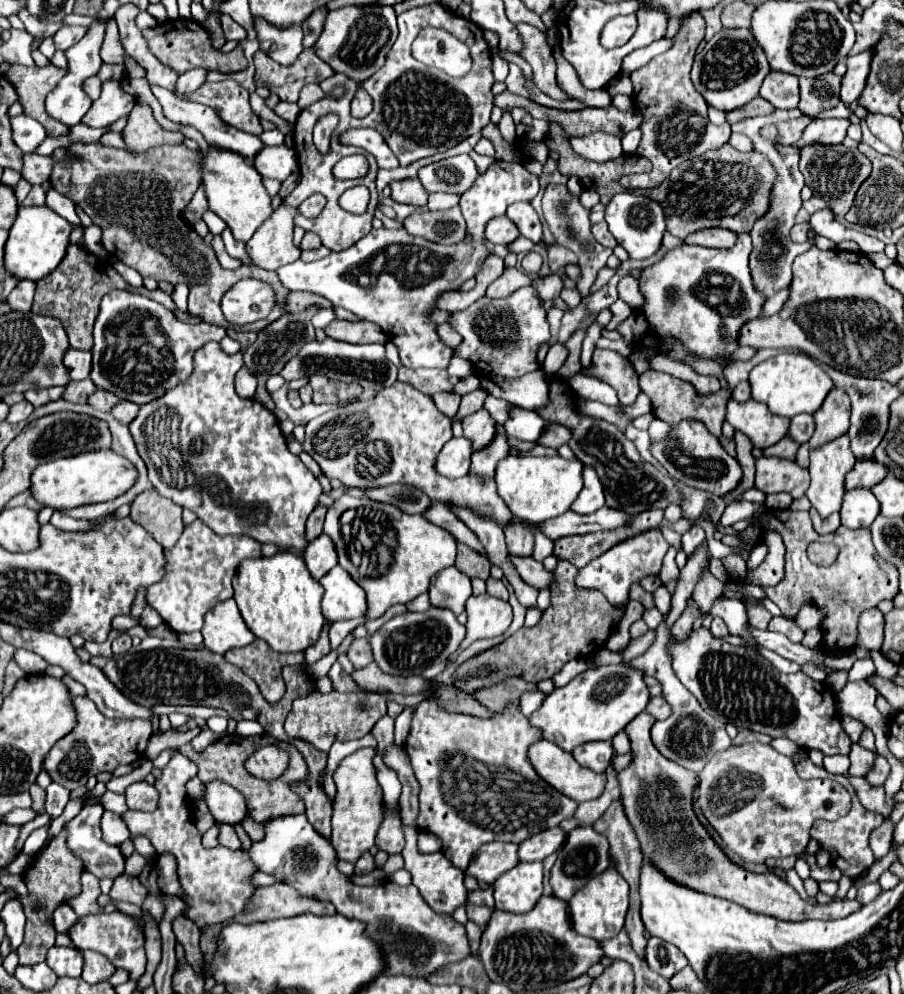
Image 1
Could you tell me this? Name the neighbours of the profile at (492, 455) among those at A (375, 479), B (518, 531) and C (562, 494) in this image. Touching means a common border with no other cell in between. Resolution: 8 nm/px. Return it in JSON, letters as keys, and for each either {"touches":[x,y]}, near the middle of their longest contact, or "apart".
{"A":{"touches":[479,476]},"B":"apart","C":{"touches":[498,463]}}

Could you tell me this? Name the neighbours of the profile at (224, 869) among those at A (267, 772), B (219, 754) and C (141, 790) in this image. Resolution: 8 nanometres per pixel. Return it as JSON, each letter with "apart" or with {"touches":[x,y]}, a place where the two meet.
{"A":"apart","B":{"touches":[190,760]},"C":{"touches":[157,804]}}

